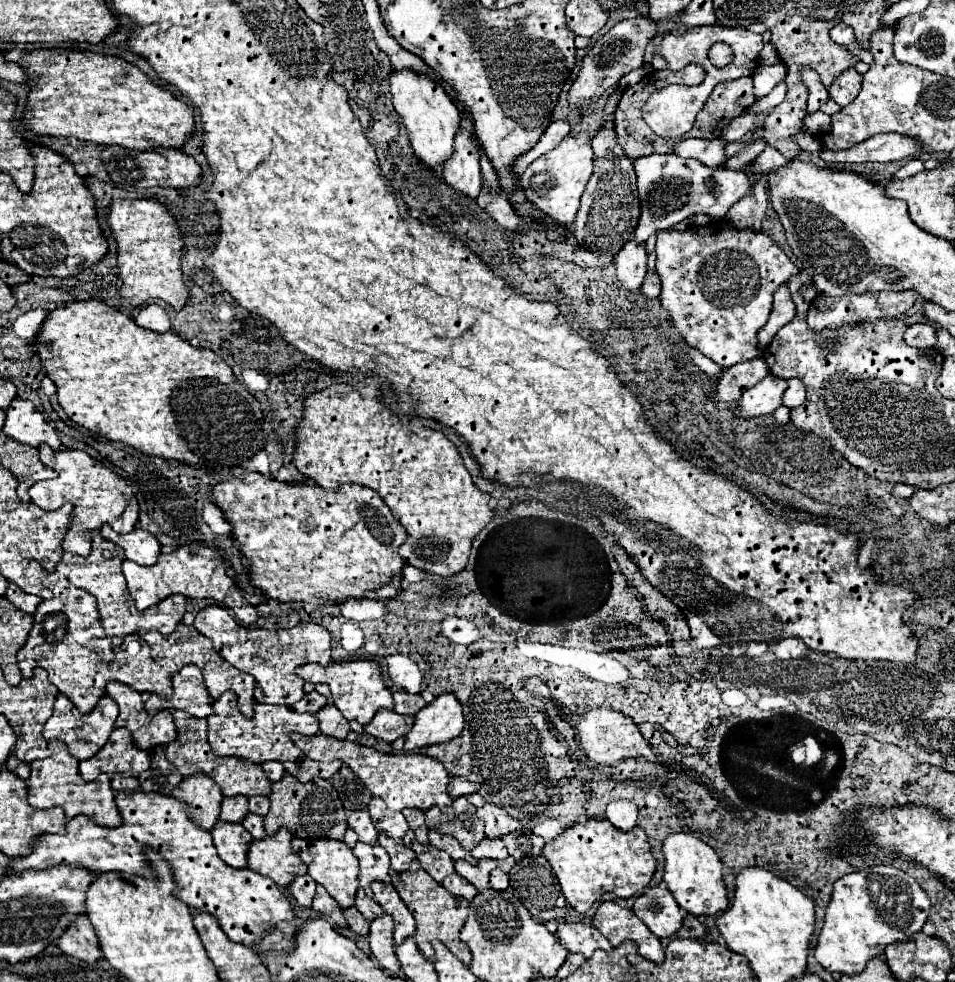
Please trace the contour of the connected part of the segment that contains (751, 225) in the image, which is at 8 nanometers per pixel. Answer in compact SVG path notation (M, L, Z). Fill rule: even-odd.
M762 173L762 177L756 181L756 191L752 197L744 197L744 201L732 205L732 209L726 213L726 223L730 223L736 229L750 229L760 231L762 217L768 209L768 177L770 173Z

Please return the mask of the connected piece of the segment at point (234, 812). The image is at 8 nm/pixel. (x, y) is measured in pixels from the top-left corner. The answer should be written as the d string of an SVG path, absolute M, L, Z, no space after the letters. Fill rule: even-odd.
M242 795L236 797L224 797L222 799L222 811L220 819L230 823L240 823L248 815L248 799Z

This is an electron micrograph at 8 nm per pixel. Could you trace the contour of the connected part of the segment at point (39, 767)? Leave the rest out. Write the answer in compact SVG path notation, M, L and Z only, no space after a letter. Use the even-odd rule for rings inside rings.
M52 739L48 741L48 749L52 755L42 761L32 761L30 769L32 775L28 779L28 803L36 809L50 809L50 807L62 807L66 811L66 817L72 819L76 815L88 815L102 827L116 827L122 823L120 813L114 803L114 791L110 787L110 775L100 773L96 781L84 781L78 775L78 759L68 755L68 749L62 741Z

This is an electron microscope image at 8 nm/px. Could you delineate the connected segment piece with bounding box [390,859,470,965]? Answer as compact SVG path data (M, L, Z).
M414 859L410 863L410 869L408 871L402 871L402 873L396 873L392 871L390 873L392 877L392 885L396 887L400 899L406 903L408 911L414 915L416 919L416 933L414 933L414 941L418 945L418 949L422 951L422 955L426 959L432 961L434 957L434 951L432 951L432 945L430 941L432 939L438 939L442 941L464 965L470 963L470 949L458 939L458 933L468 917L468 901L464 901L464 897L456 897L452 893L448 893L438 881L434 881L418 863L418 859Z

